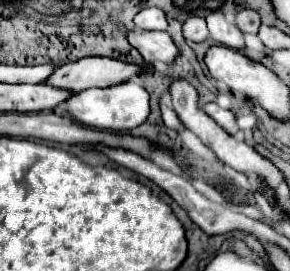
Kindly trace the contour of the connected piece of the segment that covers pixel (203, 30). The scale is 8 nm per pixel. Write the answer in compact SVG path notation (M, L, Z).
M189 17L185 23L183 23L183 37L187 41L205 41L209 37L207 33L207 25L205 25L205 19L203 17Z

